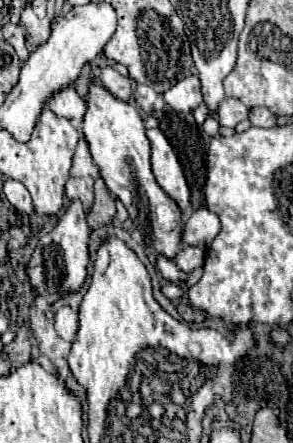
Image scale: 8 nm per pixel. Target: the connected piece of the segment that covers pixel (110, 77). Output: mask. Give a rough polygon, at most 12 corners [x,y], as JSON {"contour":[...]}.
{"contour":[[105,67],[99,83],[117,99],[131,97],[131,81]]}

